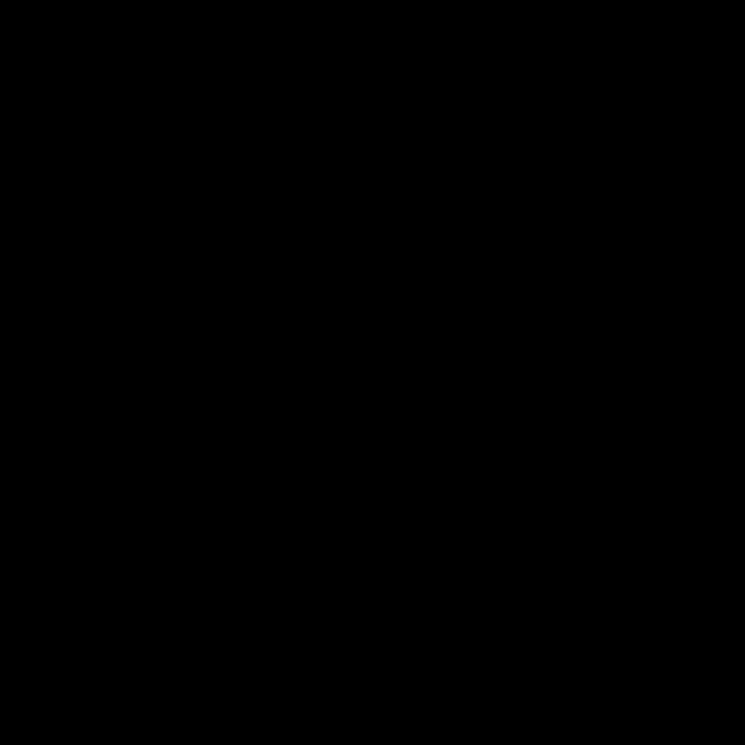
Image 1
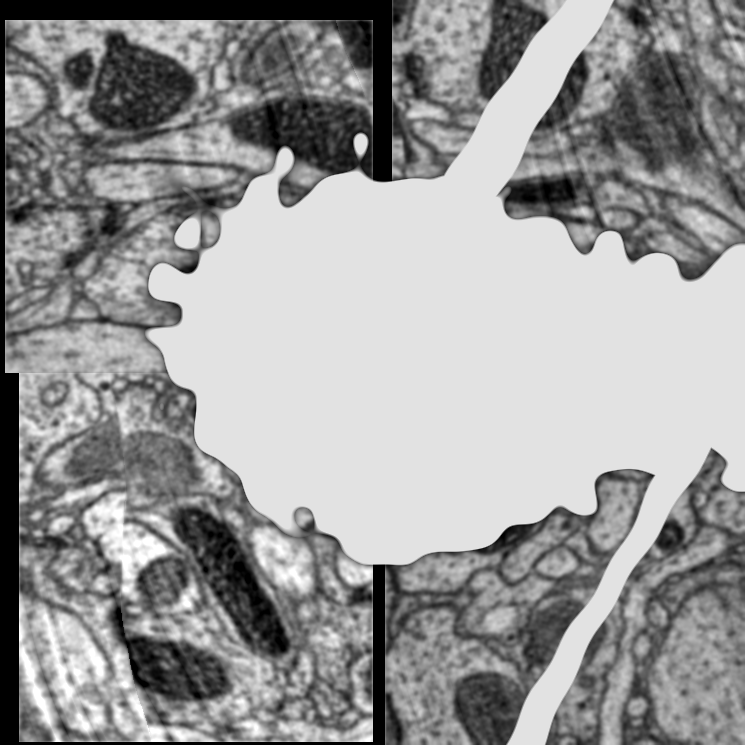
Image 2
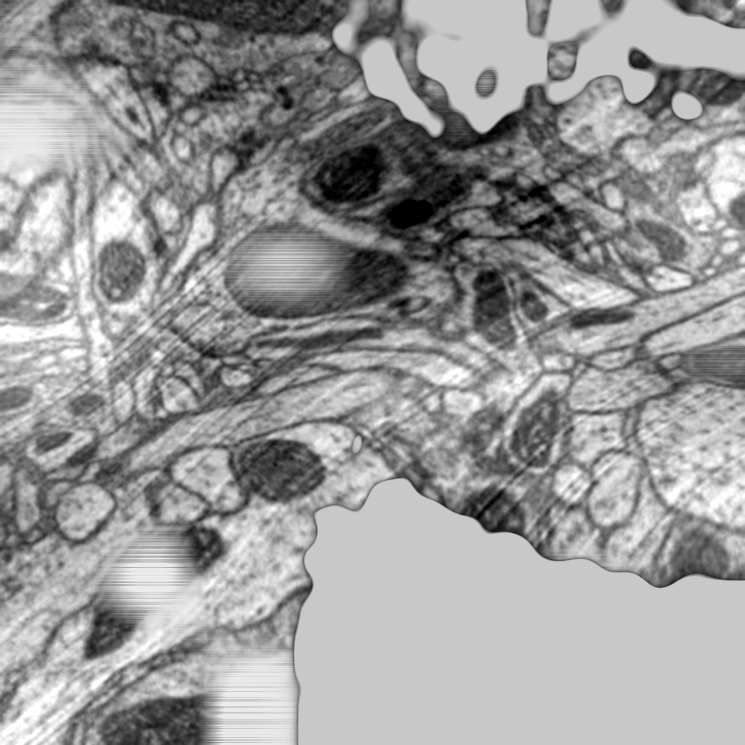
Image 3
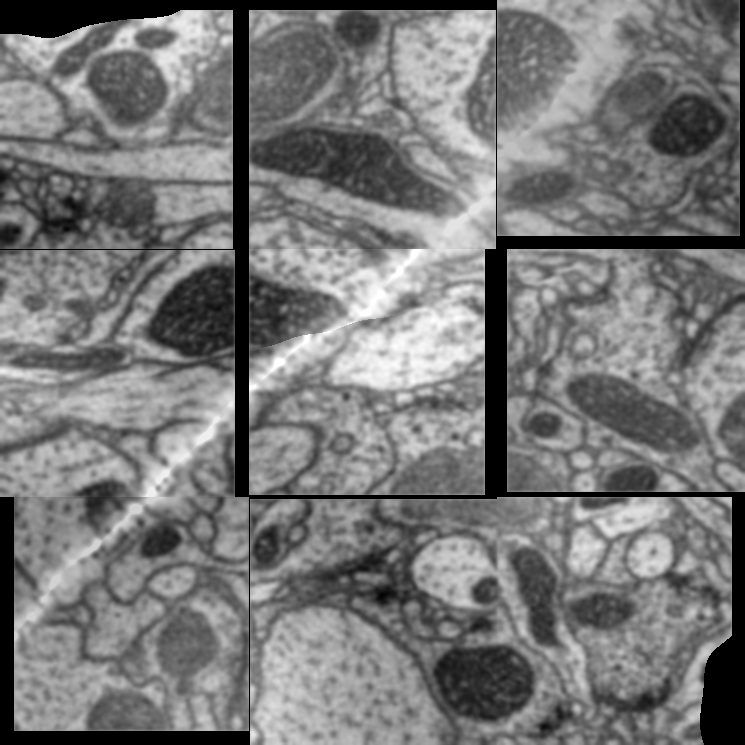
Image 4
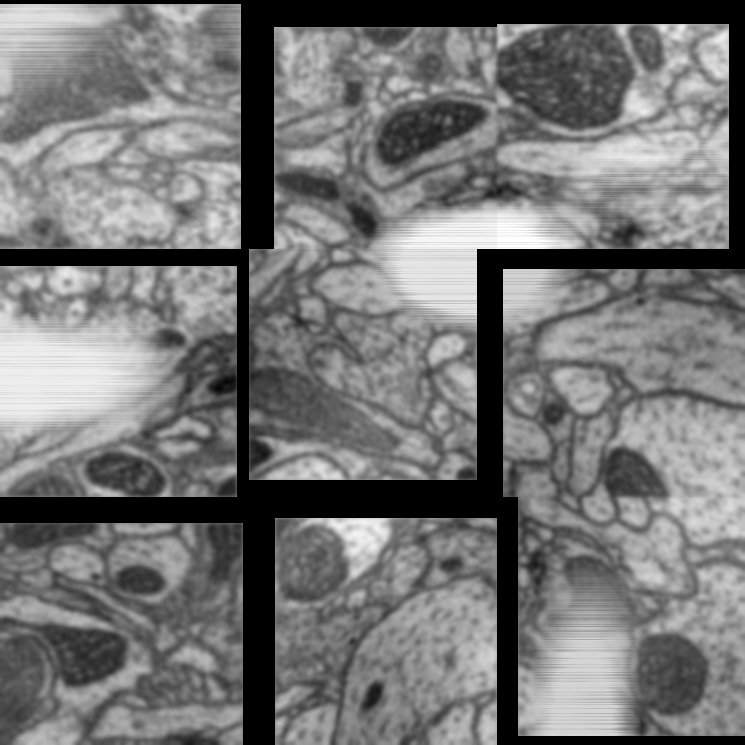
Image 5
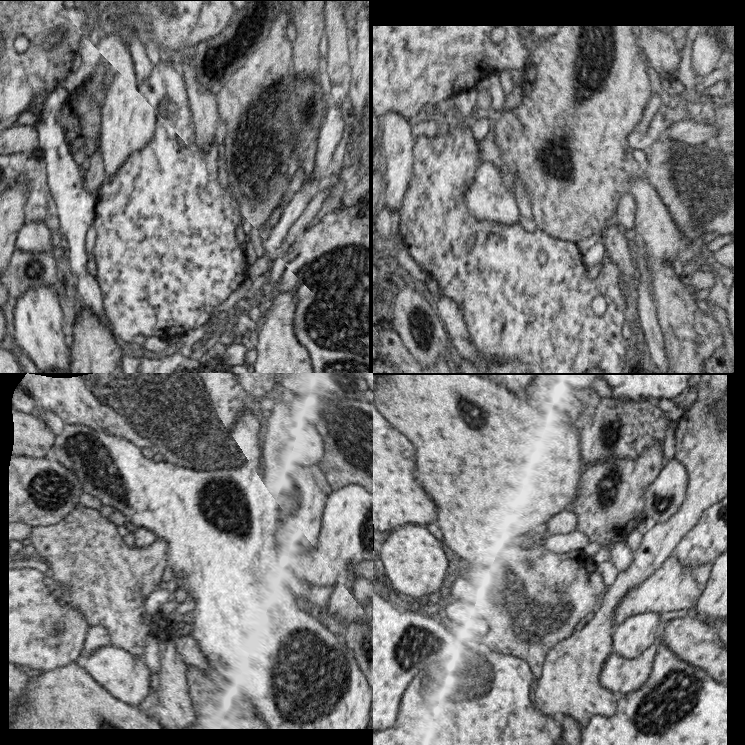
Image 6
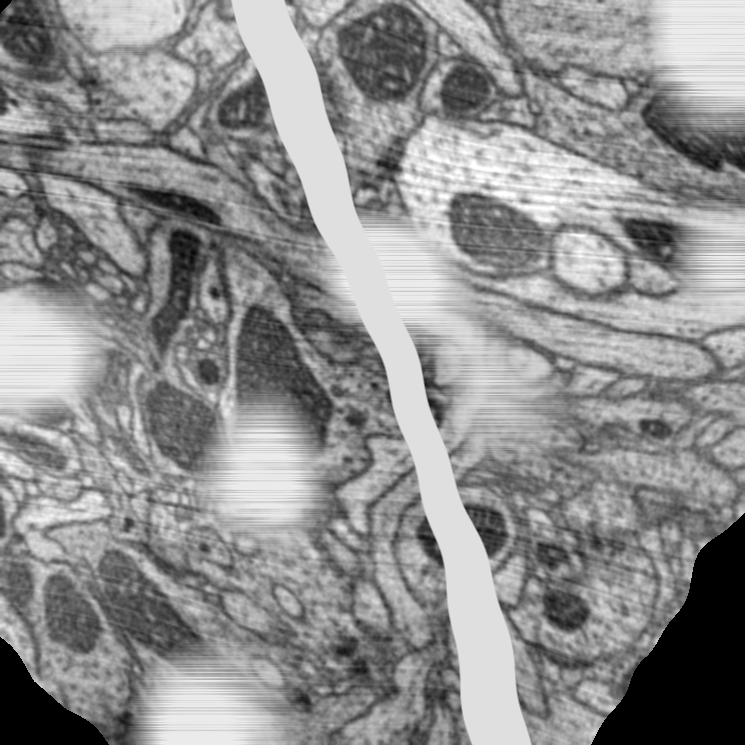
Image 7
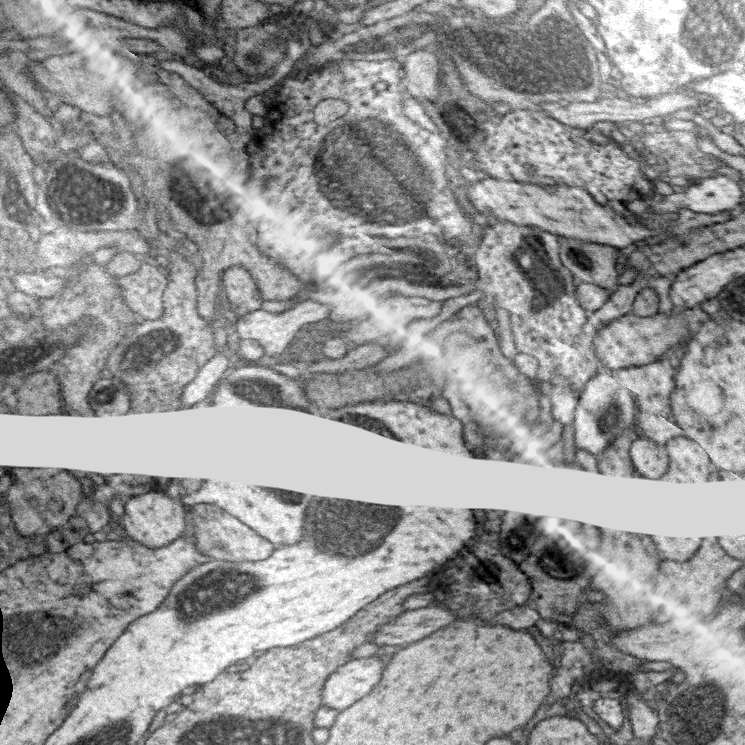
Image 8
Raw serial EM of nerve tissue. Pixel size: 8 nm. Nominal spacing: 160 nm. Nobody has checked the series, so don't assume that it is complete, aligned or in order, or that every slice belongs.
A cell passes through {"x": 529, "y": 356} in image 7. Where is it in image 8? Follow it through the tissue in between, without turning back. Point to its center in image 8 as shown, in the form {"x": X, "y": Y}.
{"x": 276, "y": 330}

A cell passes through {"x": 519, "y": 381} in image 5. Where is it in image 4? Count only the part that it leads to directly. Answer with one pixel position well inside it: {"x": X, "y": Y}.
{"x": 213, "y": 477}

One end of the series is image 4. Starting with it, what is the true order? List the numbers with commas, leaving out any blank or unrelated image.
4, 2, 5, 6, 8, 3, 7

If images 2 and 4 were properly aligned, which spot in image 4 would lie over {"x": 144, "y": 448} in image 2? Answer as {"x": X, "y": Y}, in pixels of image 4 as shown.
{"x": 442, "y": 464}

